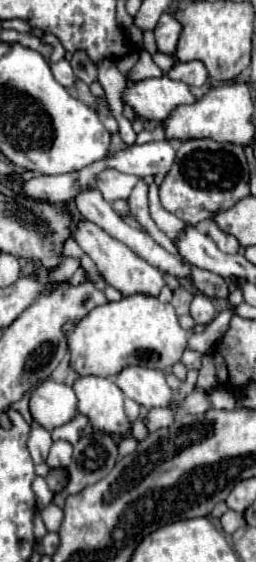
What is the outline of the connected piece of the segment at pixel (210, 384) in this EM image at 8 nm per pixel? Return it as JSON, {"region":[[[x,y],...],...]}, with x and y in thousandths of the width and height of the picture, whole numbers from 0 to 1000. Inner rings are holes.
{"region":[[[801,630],[793,633],[793,651],[785,651],[785,665],[777,665],[777,676],[770,676],[770,690],[785,694],[832,694],[848,687],[848,673],[840,673],[840,648],[832,648],[832,637],[824,630]]]}

